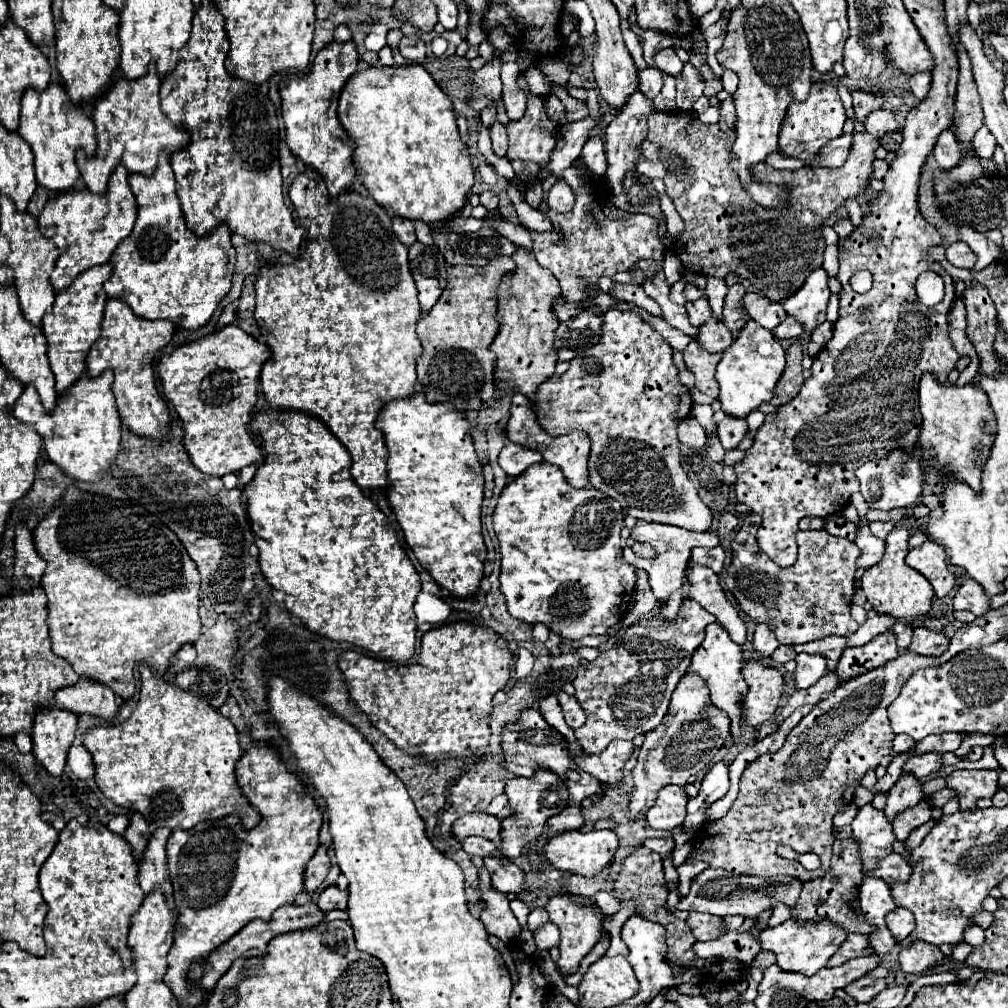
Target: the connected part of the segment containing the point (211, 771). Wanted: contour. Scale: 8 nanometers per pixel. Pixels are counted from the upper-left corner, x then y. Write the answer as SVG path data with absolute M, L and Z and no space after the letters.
M140 666L140 684L142 686L140 686L138 708L132 712L132 716L126 722L116 724L116 726L94 726L84 736L84 746L92 754L94 764L96 764L96 784L98 784L100 792L106 798L110 798L114 804L118 804L118 806L122 806L126 810L132 810L132 812L140 812L144 816L144 820L150 824L152 830L154 828L170 828L170 830L174 830L174 828L186 828L186 830L190 830L198 822L218 820L218 818L224 818L224 816L238 816L242 820L242 826L246 830L254 828L260 822L260 814L250 806L248 798L242 796L242 790L240 790L240 786L236 782L236 762L242 756L242 748L240 748L240 740L238 740L238 732L236 732L234 724L228 718L224 718L220 712L216 712L210 704L206 704L204 700L198 700L194 694L184 692L178 686L168 684L164 680L158 680L148 666Z

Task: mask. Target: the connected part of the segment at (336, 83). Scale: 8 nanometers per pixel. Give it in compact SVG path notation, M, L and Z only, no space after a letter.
M330 42L326 44L318 56L314 58L314 66L304 76L290 76L280 86L282 96L282 118L286 126L286 144L296 160L304 162L306 166L318 170L328 186L332 200L338 198L344 190L348 190L354 182L354 166L352 166L352 150L354 142L346 138L342 130L336 108L338 96L346 80L356 72L358 52L354 42Z

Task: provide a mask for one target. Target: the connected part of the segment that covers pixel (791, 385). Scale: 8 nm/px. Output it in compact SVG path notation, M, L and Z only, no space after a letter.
M794 340L794 344L786 350L786 368L784 368L782 378L776 384L776 392L770 400L770 404L780 406L780 404L792 400L800 392L802 382L804 382L800 360L802 360L802 342Z

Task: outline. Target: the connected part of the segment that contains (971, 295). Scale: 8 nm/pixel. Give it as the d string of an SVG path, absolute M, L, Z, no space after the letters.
M972 282L964 290L964 304L968 314L966 334L980 356L980 372L992 374L998 370L992 346L996 336L996 308L988 296L988 288L980 282Z

